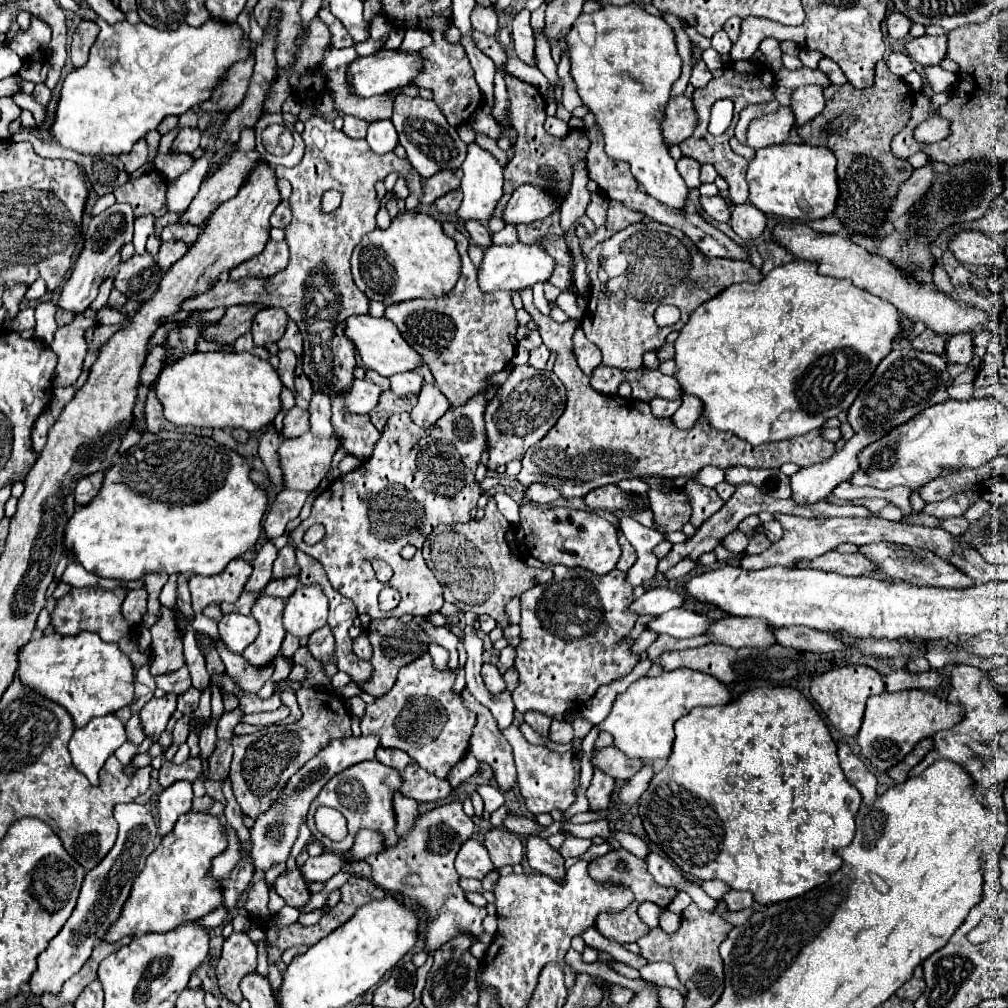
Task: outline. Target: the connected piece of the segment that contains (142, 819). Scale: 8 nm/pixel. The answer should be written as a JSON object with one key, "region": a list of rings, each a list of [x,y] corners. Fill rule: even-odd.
{"region":[[[136,801],[118,803],[114,807],[114,819],[120,825],[116,845],[104,857],[104,861],[100,861],[100,865],[96,869],[86,873],[86,879],[80,889],[80,897],[78,897],[76,909],[72,911],[72,917],[66,921],[62,931],[50,941],[48,949],[38,955],[38,969],[34,971],[34,975],[30,979],[30,989],[32,989],[32,995],[36,995],[36,997],[40,997],[40,993],[46,993],[46,991],[56,993],[56,989],[60,989],[60,985],[64,981],[68,981],[68,977],[72,977],[74,973],[80,971],[84,961],[90,957],[94,945],[98,945],[102,941],[106,929],[120,915],[120,909],[122,909],[124,901],[128,899],[134,879],[144,869],[148,855],[156,849],[158,829],[156,829],[156,821],[146,805],[136,803]]]}

